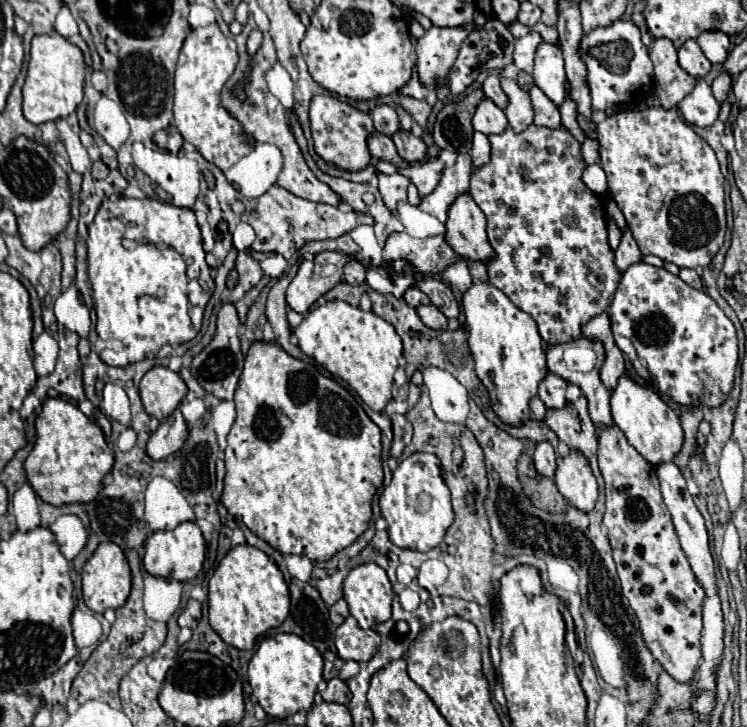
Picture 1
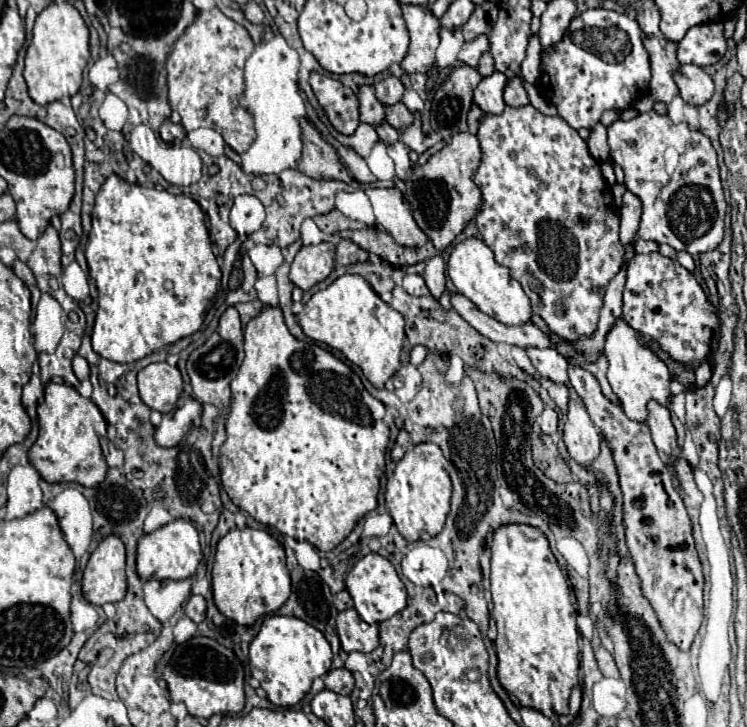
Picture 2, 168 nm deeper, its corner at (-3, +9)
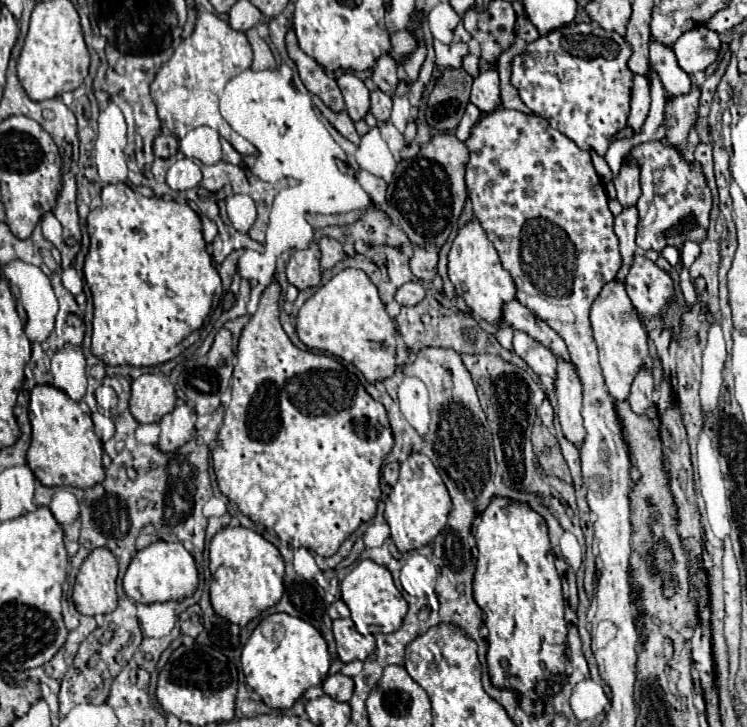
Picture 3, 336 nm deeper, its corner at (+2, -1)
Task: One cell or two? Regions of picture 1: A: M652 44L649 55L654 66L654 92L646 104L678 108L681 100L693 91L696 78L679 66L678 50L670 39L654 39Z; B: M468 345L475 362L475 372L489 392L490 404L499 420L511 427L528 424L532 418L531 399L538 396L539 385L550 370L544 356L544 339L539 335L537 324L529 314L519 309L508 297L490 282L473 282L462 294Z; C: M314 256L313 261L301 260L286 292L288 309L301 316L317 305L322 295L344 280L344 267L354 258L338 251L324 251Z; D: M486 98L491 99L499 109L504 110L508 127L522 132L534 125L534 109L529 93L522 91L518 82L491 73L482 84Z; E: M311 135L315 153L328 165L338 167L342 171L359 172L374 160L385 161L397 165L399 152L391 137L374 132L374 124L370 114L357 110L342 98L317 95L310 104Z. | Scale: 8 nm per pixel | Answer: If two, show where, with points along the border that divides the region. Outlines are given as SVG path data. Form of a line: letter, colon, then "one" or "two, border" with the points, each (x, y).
A: one
B: one
C: one
D: two, border (501, 77), (499, 79), (500, 87), (507, 95), (507, 106), (504, 110)
E: two, border (373, 131), (367, 140), (367, 150), (374, 159)

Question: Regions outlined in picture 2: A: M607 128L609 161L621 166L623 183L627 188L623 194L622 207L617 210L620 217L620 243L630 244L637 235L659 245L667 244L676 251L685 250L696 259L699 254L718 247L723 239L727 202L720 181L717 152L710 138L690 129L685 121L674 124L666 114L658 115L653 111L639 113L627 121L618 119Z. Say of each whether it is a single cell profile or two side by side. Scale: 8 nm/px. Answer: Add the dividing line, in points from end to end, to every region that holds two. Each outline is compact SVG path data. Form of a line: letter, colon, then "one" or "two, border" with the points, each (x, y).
A: two, border (627, 190), (632, 192), (641, 202), (637, 234)

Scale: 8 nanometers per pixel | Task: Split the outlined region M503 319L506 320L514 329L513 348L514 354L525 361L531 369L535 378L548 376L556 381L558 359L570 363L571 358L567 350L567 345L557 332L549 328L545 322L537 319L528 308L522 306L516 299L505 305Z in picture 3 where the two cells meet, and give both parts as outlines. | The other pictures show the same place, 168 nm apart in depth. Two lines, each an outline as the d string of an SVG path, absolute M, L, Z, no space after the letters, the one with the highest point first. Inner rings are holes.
M516 299L505 305L503 311L503 319L513 327L514 331L525 332L537 343L541 343L542 347L548 348L558 359L570 363L571 358L567 350L567 345L557 332L549 328L545 322L537 319L528 308L522 306Z
M514 331L514 354L525 361L535 378L548 376L556 381L558 358L525 332Z

